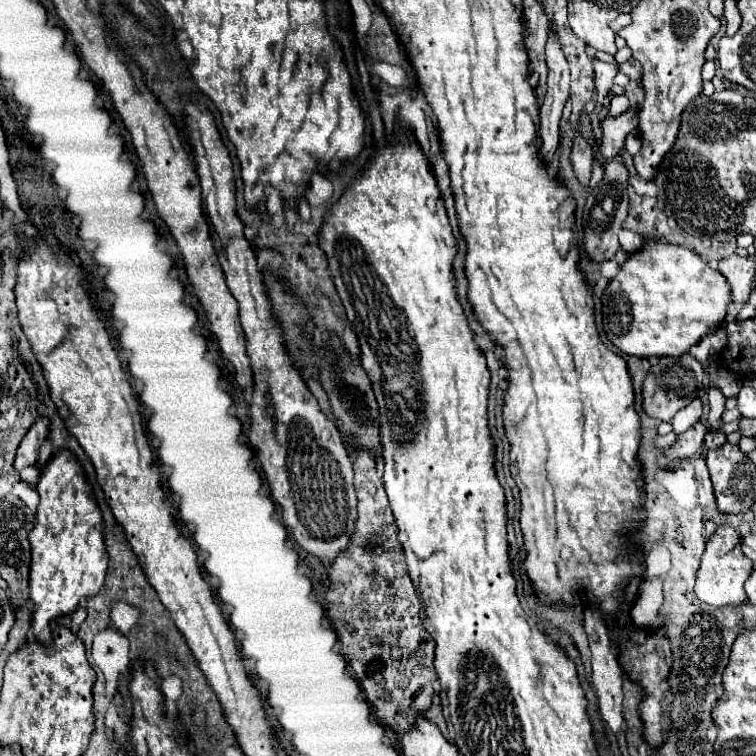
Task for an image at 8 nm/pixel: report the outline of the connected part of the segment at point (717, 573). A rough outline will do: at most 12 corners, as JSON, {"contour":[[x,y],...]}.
{"contour":[[730,525],[710,537],[696,595],[712,607],[746,601],[754,569]]}

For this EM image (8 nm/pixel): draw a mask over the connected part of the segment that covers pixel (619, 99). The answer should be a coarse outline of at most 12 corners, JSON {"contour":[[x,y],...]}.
{"contour":[[626,95],[612,97],[608,117],[630,111]]}

